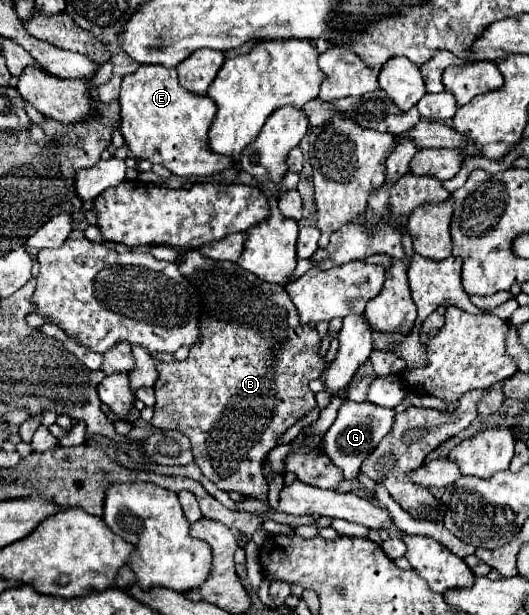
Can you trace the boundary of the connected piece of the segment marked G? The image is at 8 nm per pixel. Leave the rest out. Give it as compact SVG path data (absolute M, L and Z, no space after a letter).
M345 400L339 408L339 414L337 414L333 426L323 436L319 448L323 448L323 452L327 452L331 462L343 470L343 476L347 480L353 480L359 474L361 462L377 448L379 440L383 436L387 436L387 432L393 426L393 420L395 420L395 410L391 410L391 408L379 408L371 402L357 404L357 402Z

